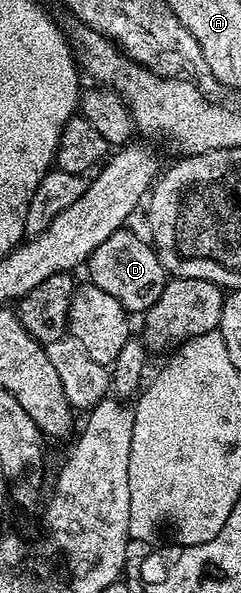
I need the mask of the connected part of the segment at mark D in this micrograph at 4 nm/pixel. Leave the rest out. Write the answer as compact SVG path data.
M127 227L120 228L114 234L110 234L110 238L106 238L106 242L102 242L102 246L98 246L98 250L89 254L86 261L87 279L94 286L98 286L98 290L106 290L106 294L110 294L110 298L118 298L120 305L130 314L136 314L136 312L143 314L150 306L154 306L154 302L158 302L170 277L165 272L156 249L152 247L151 243L145 237L143 240L138 233L128 231Z

